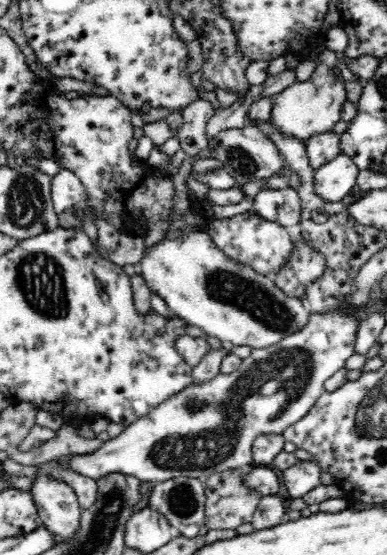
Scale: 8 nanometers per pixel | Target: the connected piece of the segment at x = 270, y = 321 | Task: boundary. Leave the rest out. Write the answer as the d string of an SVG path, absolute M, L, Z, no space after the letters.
M187 227L182 237L167 237L150 248L145 248L137 268L147 287L163 298L169 310L188 324L199 326L206 334L216 336L221 342L232 346L251 346L253 349L267 348L277 344L283 337L299 332L309 322L310 310L301 298L283 295L275 287L270 276L261 275L254 268L228 257L205 229Z

